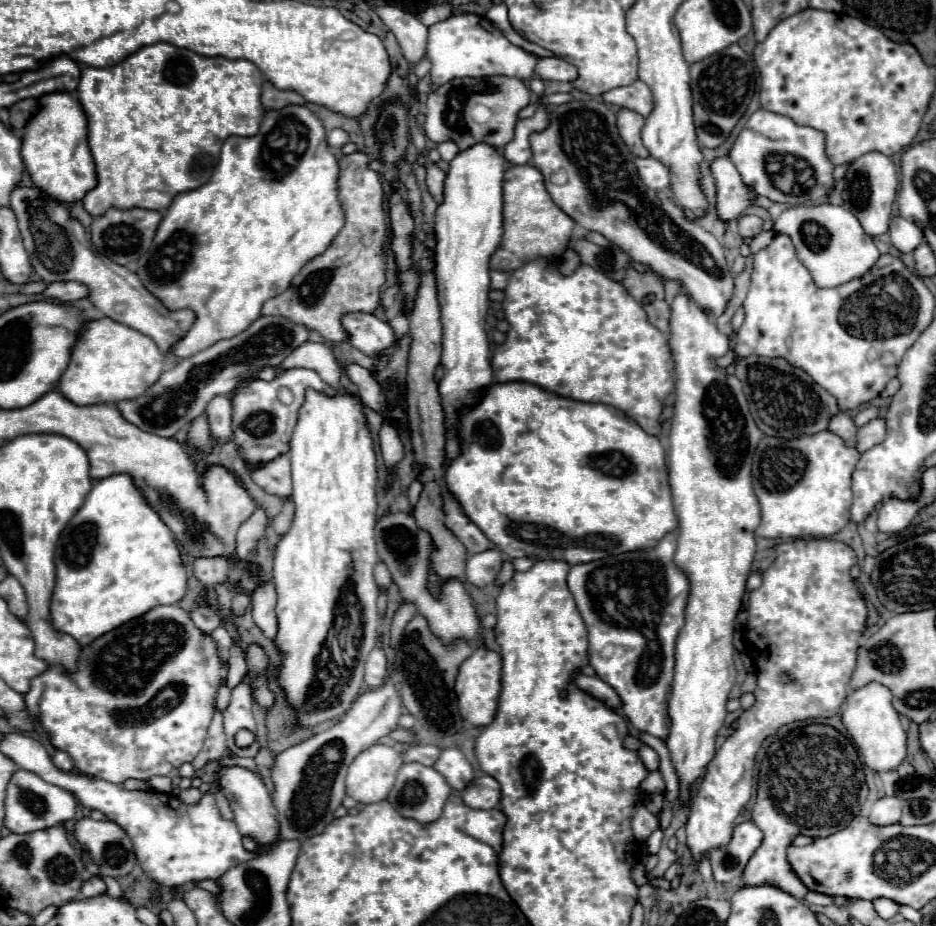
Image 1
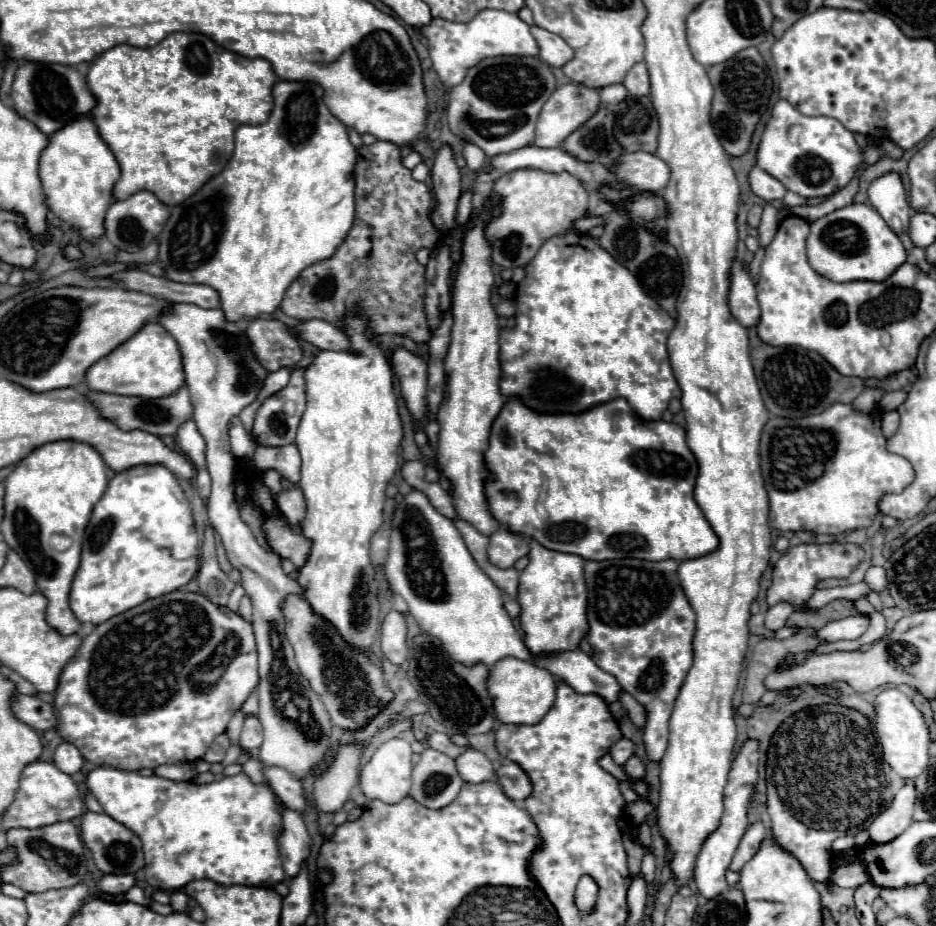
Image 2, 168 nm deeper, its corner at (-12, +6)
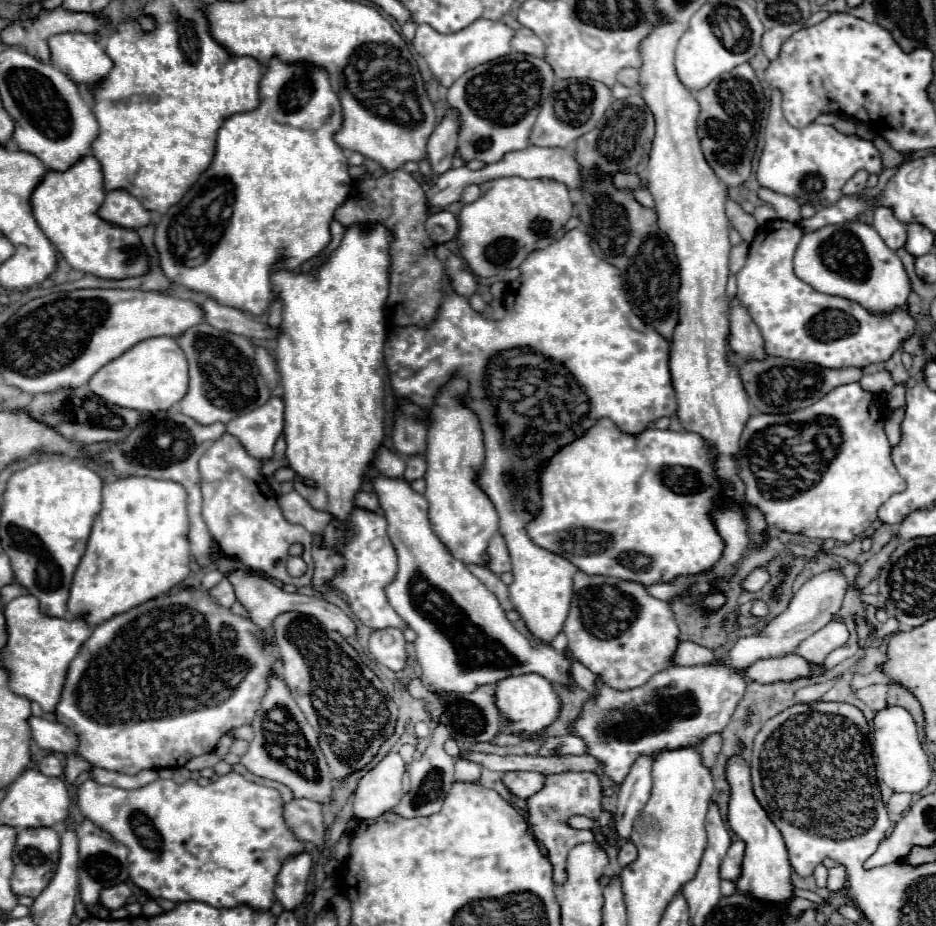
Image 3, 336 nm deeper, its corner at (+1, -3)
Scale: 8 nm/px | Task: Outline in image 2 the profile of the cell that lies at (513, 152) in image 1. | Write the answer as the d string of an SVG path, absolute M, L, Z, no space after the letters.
M579 83L561 85L549 97L549 101L543 105L543 109L539 113L535 145L539 145L539 147L561 147L563 141L575 129L579 129L579 125L583 125L583 121L589 121L601 107L603 107L603 103L599 97L599 87L587 87L587 85L579 85Z

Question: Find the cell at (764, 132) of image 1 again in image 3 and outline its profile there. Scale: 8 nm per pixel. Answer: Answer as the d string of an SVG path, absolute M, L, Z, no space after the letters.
M772 90L772 106L766 124L764 148L760 154L756 178L760 186L770 188L778 194L786 194L800 204L822 206L822 188L824 188L824 206L834 204L842 198L842 186L858 172L866 170L870 174L882 172L882 158L872 142L860 140L856 136L844 136L832 126L822 126L812 122L806 128L794 128L782 116L782 94Z

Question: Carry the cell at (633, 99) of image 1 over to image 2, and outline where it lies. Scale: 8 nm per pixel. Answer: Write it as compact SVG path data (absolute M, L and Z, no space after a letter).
M639 63L639 65L633 65L625 77L625 83L623 83L631 95L635 97L641 97L641 95L649 95L649 75L647 75L647 67L645 63Z

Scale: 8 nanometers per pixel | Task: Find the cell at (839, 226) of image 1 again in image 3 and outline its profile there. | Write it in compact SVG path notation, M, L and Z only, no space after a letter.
M858 220L806 232L794 254L794 272L818 292L850 298L874 312L906 306L912 290L896 252L882 242L870 224Z

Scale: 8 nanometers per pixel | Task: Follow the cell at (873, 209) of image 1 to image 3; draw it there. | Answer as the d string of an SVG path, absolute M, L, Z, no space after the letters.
M876 206L874 208L874 222L872 226L882 236L888 248L898 250L906 244L906 224L898 222L894 212L888 206Z

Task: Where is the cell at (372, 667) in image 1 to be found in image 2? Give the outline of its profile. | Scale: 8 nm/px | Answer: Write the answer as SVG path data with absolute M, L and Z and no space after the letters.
M389 611L381 625L381 651L391 661L401 665L407 659L407 625L405 617Z

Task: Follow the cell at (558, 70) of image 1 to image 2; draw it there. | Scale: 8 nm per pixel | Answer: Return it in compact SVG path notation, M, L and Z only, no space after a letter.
M537 25L531 27L531 33L539 45L539 57L551 67L563 67L573 57L573 49L559 35Z

